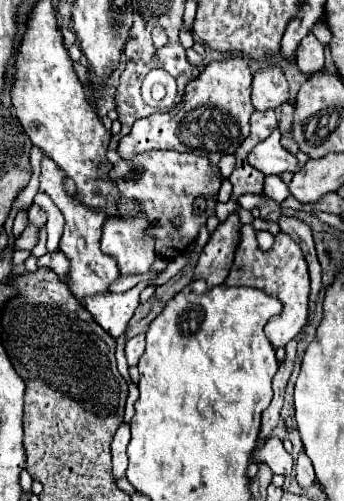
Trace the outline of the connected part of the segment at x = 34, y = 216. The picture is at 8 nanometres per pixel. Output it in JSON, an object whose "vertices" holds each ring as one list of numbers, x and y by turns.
{"vertices":[[33,203,33,205,29,207,29,223,31,223,31,225,37,225,37,227,43,227,45,221,47,221,45,211,43,211,39,205]]}

